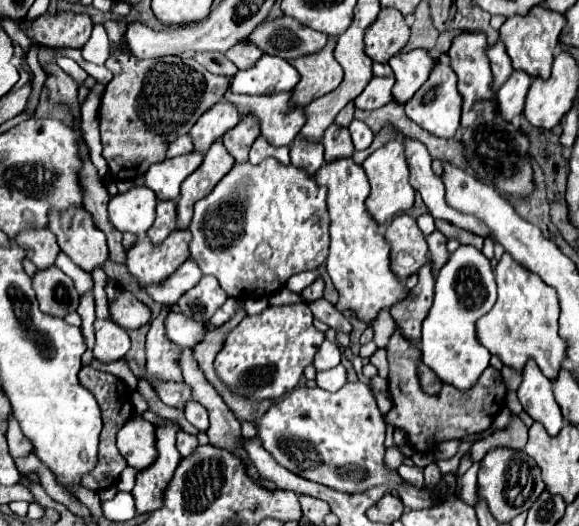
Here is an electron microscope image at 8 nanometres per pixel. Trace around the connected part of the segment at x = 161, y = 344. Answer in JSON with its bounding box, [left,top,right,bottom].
[147,304,181,382]

